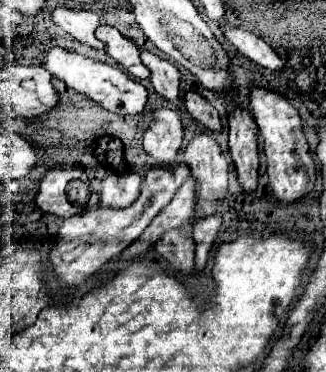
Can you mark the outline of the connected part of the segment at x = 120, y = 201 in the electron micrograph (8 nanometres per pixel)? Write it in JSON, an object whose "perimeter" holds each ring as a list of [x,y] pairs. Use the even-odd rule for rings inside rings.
{"perimeter":[[[133,171],[125,173],[125,175],[107,173],[107,177],[103,179],[101,205],[125,209],[133,201],[137,201],[139,189],[141,189],[141,179],[137,173],[133,173]]]}

